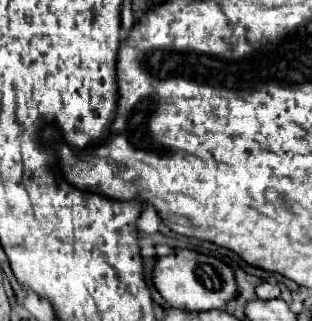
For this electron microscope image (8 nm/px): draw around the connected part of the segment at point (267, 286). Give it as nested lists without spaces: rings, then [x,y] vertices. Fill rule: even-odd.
[[[262,281],[256,287],[256,295],[258,295],[258,299],[264,299],[264,301],[276,299],[276,297],[280,297],[280,287],[274,281]]]

